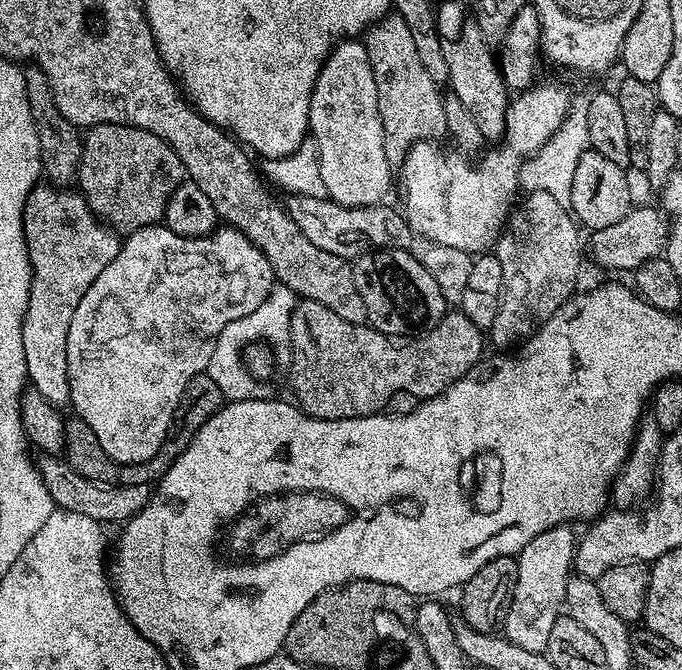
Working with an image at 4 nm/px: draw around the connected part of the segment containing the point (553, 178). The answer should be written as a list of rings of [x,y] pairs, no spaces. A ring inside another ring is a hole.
[[[573,95],[570,100],[568,116],[554,130],[554,134],[542,145],[533,156],[520,166],[520,188],[525,193],[545,192],[550,194],[558,206],[571,209],[570,186],[574,186],[574,169],[578,167],[578,158],[582,158],[584,152],[589,151],[590,130],[586,122],[586,113],[590,111],[590,95],[582,96]]]

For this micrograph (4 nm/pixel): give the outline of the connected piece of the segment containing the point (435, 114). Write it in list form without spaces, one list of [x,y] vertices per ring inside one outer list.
[[[389,14],[376,21],[366,33],[366,43],[374,82],[378,86],[378,110],[382,114],[386,158],[394,166],[400,166],[415,141],[448,136],[442,88],[422,66],[410,28],[400,15]]]

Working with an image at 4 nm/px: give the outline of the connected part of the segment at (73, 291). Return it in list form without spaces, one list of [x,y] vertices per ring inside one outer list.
[[[37,186],[33,188],[24,207],[24,237],[28,243],[28,257],[32,267],[32,285],[26,314],[22,322],[22,350],[26,350],[26,366],[31,387],[42,394],[51,404],[67,405],[70,401],[70,382],[66,370],[66,334],[70,334],[70,321],[78,302],[82,302],[86,290],[114,262],[120,253],[121,237],[90,210],[79,191],[65,190],[60,186]]]

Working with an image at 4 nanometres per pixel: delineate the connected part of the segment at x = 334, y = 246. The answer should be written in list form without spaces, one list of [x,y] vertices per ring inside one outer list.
[[[289,195],[283,201],[284,208],[294,218],[298,230],[314,242],[320,250],[330,254],[338,254],[342,259],[354,262],[359,256],[374,252],[381,248],[411,249],[414,233],[408,219],[404,217],[399,207],[391,208],[388,202],[381,202],[374,206],[342,206],[338,202],[328,199],[327,195],[314,196]]]

